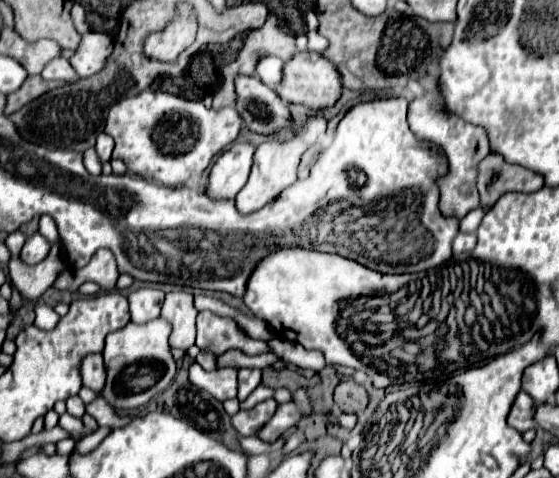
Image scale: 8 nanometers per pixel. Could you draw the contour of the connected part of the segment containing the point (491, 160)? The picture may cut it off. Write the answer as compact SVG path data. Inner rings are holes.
M491 153L479 165L477 189L481 195L481 205L495 203L507 191L537 191L543 187L543 177L527 171L519 165L509 165L503 157Z

